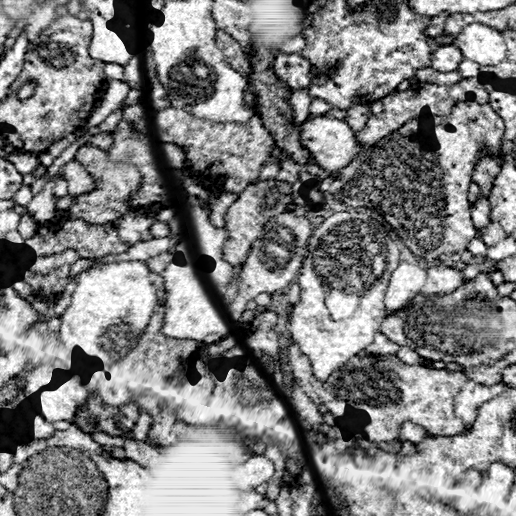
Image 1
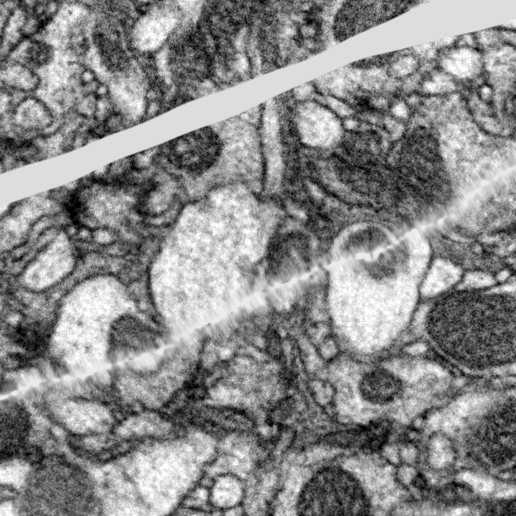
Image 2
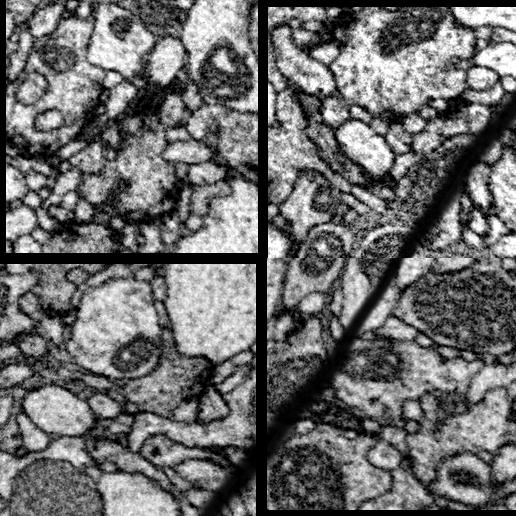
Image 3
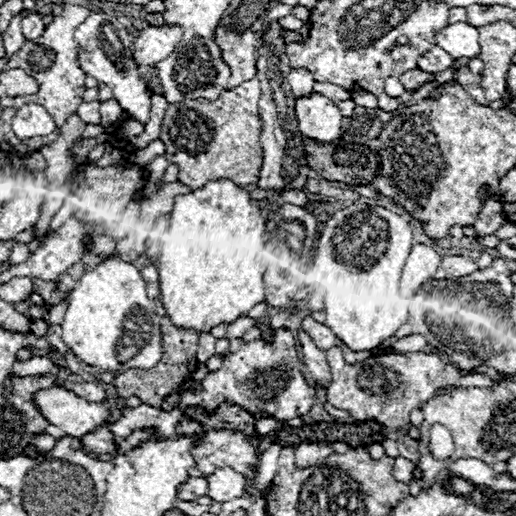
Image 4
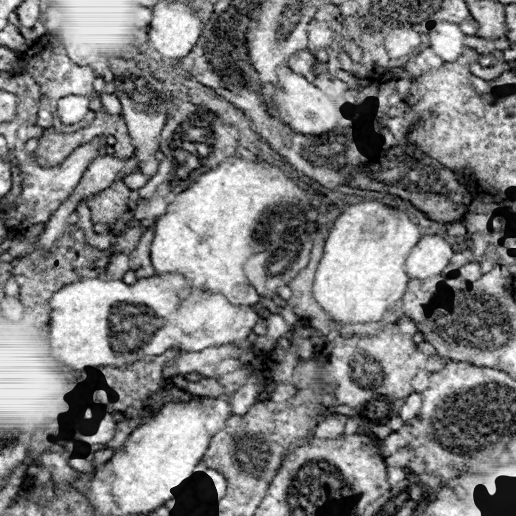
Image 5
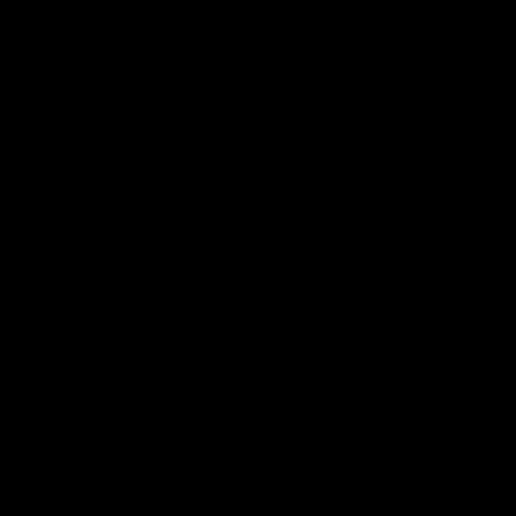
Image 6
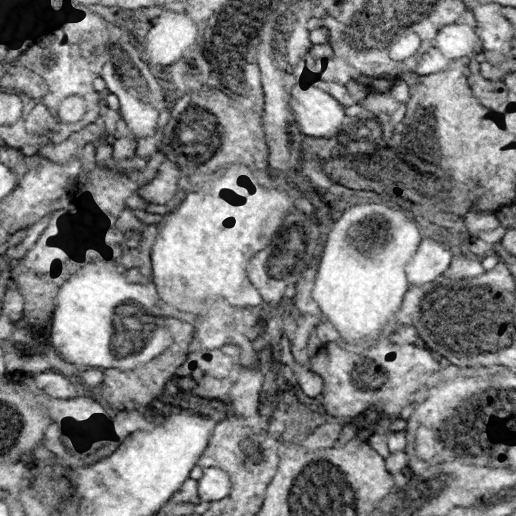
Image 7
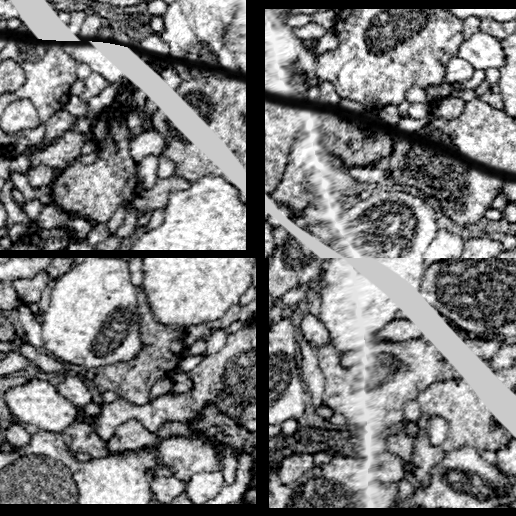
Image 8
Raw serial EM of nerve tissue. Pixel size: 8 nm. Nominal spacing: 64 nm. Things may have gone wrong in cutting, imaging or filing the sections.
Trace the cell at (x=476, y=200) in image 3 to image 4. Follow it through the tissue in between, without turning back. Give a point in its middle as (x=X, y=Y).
(x=490, y=221)

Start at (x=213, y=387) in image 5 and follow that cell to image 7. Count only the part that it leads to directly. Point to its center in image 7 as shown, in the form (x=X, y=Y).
(x=244, y=395)

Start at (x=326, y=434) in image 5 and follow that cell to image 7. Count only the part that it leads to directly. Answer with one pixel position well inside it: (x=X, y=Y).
(x=324, y=437)

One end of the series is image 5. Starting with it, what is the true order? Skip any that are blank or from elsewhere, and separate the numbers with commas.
5, 7, 2, 4, 8, 3, 1

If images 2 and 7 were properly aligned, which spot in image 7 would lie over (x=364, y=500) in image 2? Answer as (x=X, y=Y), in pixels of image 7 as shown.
(x=353, y=492)

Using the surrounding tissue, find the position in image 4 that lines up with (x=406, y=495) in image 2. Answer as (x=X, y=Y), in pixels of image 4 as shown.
(x=402, y=488)

